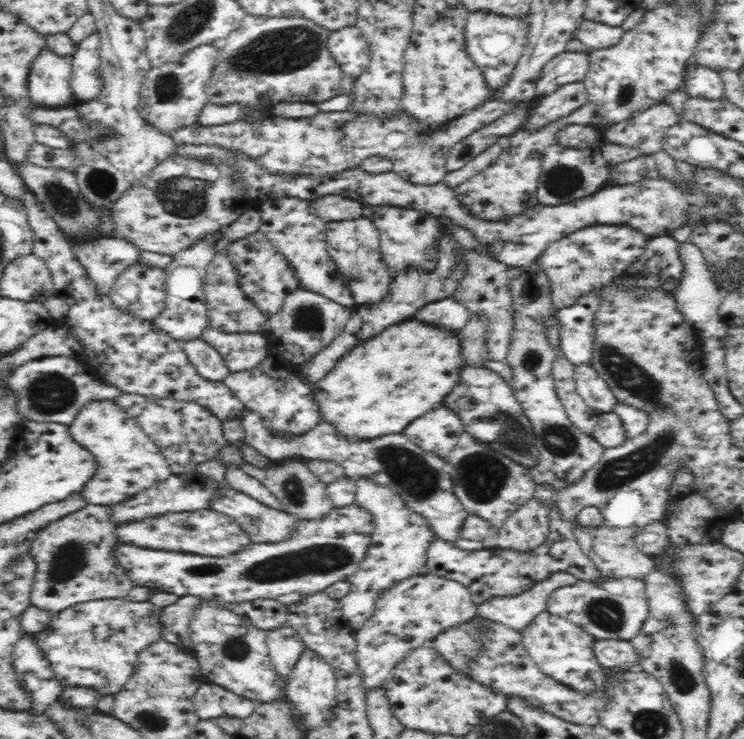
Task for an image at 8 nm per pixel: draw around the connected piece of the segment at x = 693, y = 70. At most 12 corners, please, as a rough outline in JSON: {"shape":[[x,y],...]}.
{"shape":[[685,66],[685,93],[694,98],[724,99],[720,73]]}

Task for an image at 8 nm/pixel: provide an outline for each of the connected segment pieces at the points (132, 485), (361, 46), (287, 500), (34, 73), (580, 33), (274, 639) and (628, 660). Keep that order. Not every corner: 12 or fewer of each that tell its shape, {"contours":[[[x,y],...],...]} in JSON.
{"contours":[[[113,401],[67,426],[96,459],[80,494],[110,506],[172,475],[158,445]],[[356,26],[329,34],[327,48],[355,79],[369,69],[369,44]],[[305,459],[242,463],[286,512],[319,519],[334,508]],[[44,49],[30,67],[29,97],[70,106],[72,57]],[[584,19],[572,32],[590,51],[616,46],[625,31]],[[294,628],[267,631],[272,667],[284,679],[306,650]],[[630,641],[593,642],[596,660],[605,668],[638,669]]]}

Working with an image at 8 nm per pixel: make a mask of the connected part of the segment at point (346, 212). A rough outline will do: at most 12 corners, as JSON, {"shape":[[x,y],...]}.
{"shape":[[342,196],[314,200],[326,222],[356,220],[364,204]]}

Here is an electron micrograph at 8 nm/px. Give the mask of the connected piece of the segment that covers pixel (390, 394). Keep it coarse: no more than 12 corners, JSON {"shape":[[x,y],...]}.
{"shape":[[410,320],[312,384],[348,438],[402,432],[464,368],[458,334]]}

